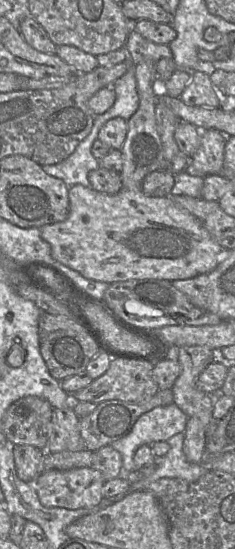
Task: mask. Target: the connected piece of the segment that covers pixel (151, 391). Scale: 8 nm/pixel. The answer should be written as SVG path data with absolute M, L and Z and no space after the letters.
M111 358L108 370L94 379L88 386L70 395L72 402L92 402L99 404L108 400L122 400L136 404L149 400L159 390L152 376L153 364L137 359Z

